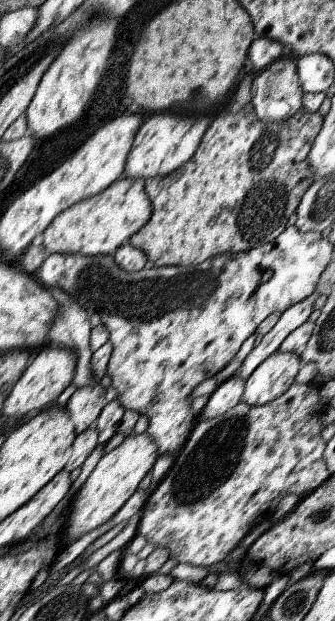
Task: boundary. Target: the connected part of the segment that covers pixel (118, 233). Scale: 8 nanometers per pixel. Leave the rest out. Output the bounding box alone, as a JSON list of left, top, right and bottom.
[40,175,153,256]

